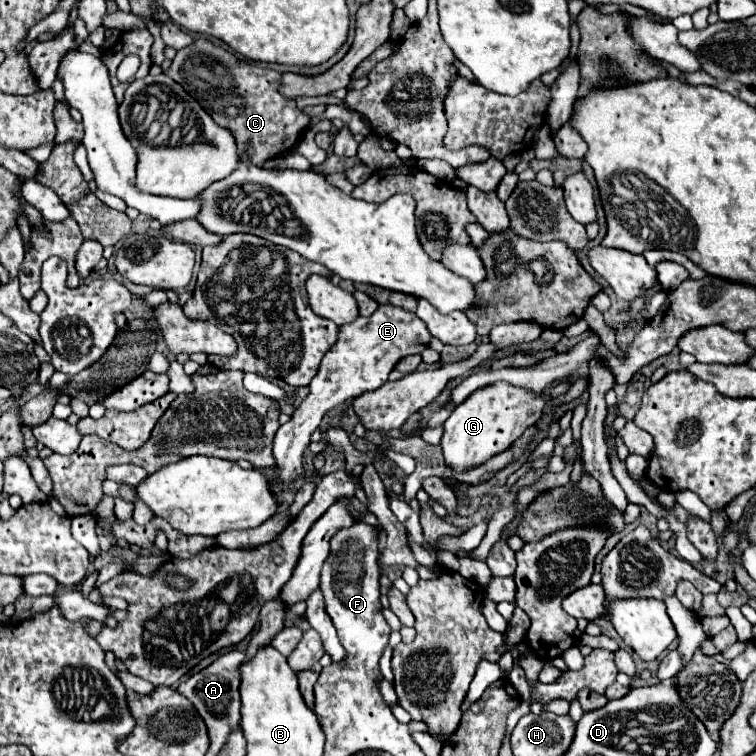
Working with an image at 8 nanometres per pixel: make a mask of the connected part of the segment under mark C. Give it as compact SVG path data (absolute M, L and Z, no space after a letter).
M204 38L178 50L166 74L182 84L218 126L234 134L238 152L242 152L244 146L252 146L250 154L254 164L264 164L268 158L292 152L302 130L306 130L310 122L310 118L296 108L294 100L284 98L278 92L280 72L264 70L244 60L240 62L232 52L214 46Z

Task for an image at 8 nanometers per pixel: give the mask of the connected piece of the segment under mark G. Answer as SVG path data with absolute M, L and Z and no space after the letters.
M492 384L476 390L462 406L458 406L444 424L440 440L444 462L452 472L468 472L492 456L506 450L530 424L542 416L544 400L540 394L526 392L512 384Z

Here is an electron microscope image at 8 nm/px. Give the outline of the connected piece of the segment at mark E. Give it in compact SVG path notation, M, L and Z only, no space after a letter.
M380 306L372 316L356 318L354 322L340 326L338 340L324 354L318 374L310 382L310 394L296 408L292 418L278 428L274 436L274 480L284 486L292 486L294 482L298 482L304 472L304 448L308 448L310 436L320 426L322 416L328 410L344 404L346 400L354 400L358 394L382 386L388 380L388 374L396 366L396 362L408 354L420 354L428 346L430 338L432 336L426 330L426 324L416 314L410 314L396 306Z

